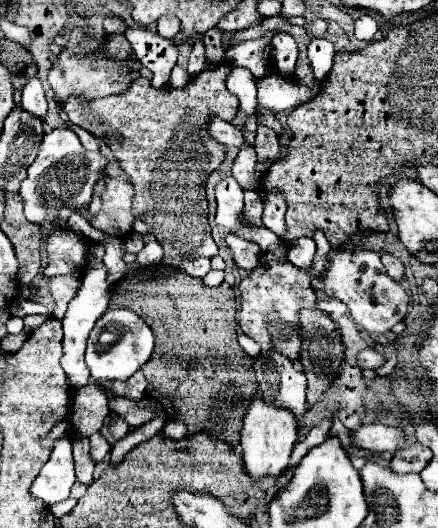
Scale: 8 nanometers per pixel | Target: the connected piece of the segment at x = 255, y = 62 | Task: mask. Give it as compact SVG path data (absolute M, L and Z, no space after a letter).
M271 30L265 36L257 38L257 40L243 40L243 42L235 42L225 50L223 62L231 68L243 66L247 70L253 72L255 78L263 78L267 76L267 68L269 68L269 54L271 54L271 40L279 30Z

